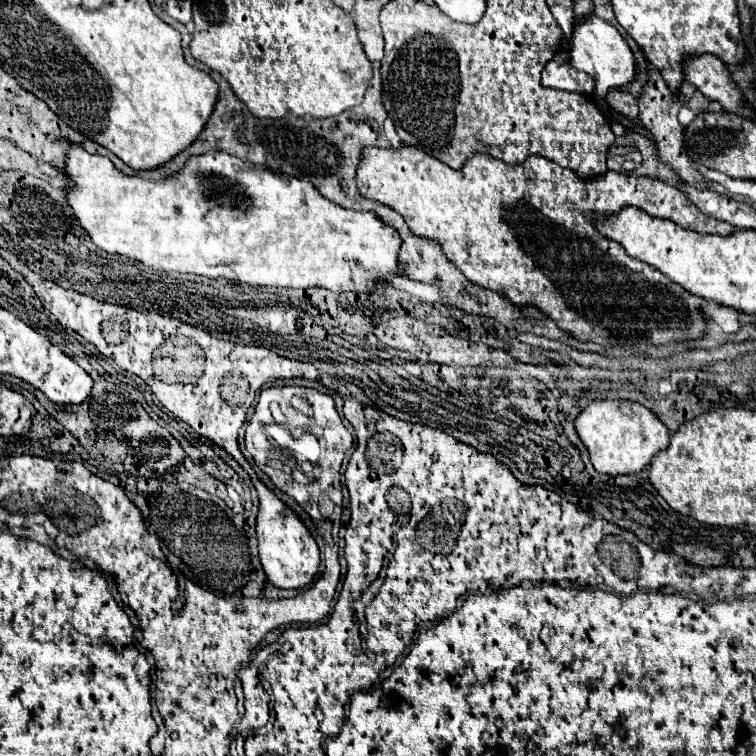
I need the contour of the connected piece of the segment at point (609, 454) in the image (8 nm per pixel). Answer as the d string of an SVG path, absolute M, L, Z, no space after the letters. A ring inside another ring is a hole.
M594 400L574 420L574 428L590 454L594 470L608 476L640 472L648 466L650 458L664 450L670 442L670 430L666 430L648 408L634 402Z

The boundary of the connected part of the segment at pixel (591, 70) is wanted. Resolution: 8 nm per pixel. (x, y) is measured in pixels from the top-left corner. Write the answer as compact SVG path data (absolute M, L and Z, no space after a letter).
M590 16L584 22L574 24L574 34L570 42L570 64L576 70L584 70L594 78L594 94L600 102L606 100L606 94L612 88L622 88L634 82L636 74L636 60L628 42L614 26L600 20L598 16Z

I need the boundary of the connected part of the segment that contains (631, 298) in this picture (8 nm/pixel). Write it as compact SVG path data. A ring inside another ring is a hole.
M402 146L400 150L382 150L382 148L366 148L364 152L364 158L360 160L360 166L358 166L358 176L356 176L356 182L358 182L358 190L362 192L362 196L370 198L370 200L376 200L384 206L390 206L394 208L408 224L408 228L420 236L420 238L428 238L428 240L434 240L434 242L440 242L440 248L442 252L446 254L446 258L472 282L472 284L478 284L480 288L488 288L500 296L504 296L506 300L510 300L512 304L518 304L518 306L534 306L538 308L542 314L546 314L562 332L570 334L572 338L576 340L582 340L582 342L596 342L600 346L614 346L614 344L632 344L636 338L646 338L648 342L652 342L654 346L658 344L670 344L670 342L688 342L688 340L698 340L698 338L704 338L706 334L706 316L702 312L702 304L704 300L688 290L684 290L680 284L676 284L674 280L670 280L668 276L664 276L660 270L656 270L654 266L646 264L646 262L640 262L638 258L632 258L626 254L624 246L602 236L596 226L594 226L594 214L602 214L602 216L614 216L618 214L622 208L626 206L636 206L640 210L644 210L646 214L650 216L656 216L656 218L666 218L666 220L674 220L678 226L682 228L688 228L688 230L694 230L694 232L702 232L702 234L720 234L720 236L728 236L732 232L736 232L736 228L728 222L722 222L722 220L716 220L716 218L710 218L706 214L702 214L688 198L686 194L682 194L680 190L676 190L674 186L668 186L656 178L648 178L648 176L628 176L628 174L620 174L620 172L606 172L604 176L598 176L594 180L578 180L578 176L574 176L574 172L562 168L562 166L556 166L554 162L542 158L542 156L532 156L530 160L526 160L524 164L518 164L518 166L508 166L506 162L502 160L496 160L492 156L486 156L486 154L474 154L462 170L452 170L450 166L442 164L440 160L428 156L426 152L414 148L414 146Z

